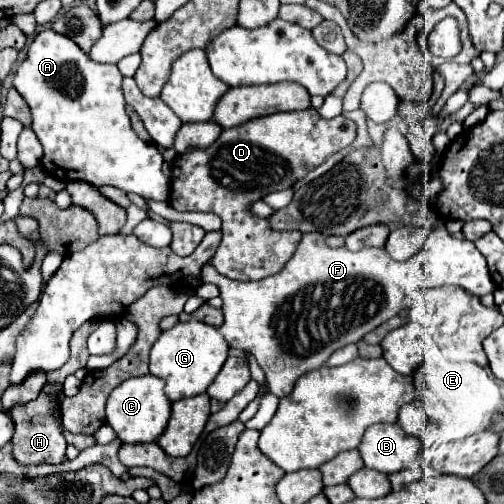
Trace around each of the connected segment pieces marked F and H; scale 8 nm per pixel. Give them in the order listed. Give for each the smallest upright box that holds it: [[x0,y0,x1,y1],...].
[[201,215,497,397],[11,385,67,467]]

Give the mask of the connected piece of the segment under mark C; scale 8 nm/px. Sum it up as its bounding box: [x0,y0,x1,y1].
[105,375,171,443]

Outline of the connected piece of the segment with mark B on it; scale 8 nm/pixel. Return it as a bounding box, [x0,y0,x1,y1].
[359,423,421,475]

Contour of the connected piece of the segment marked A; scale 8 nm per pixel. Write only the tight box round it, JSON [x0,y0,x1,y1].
[13,29,169,201]

